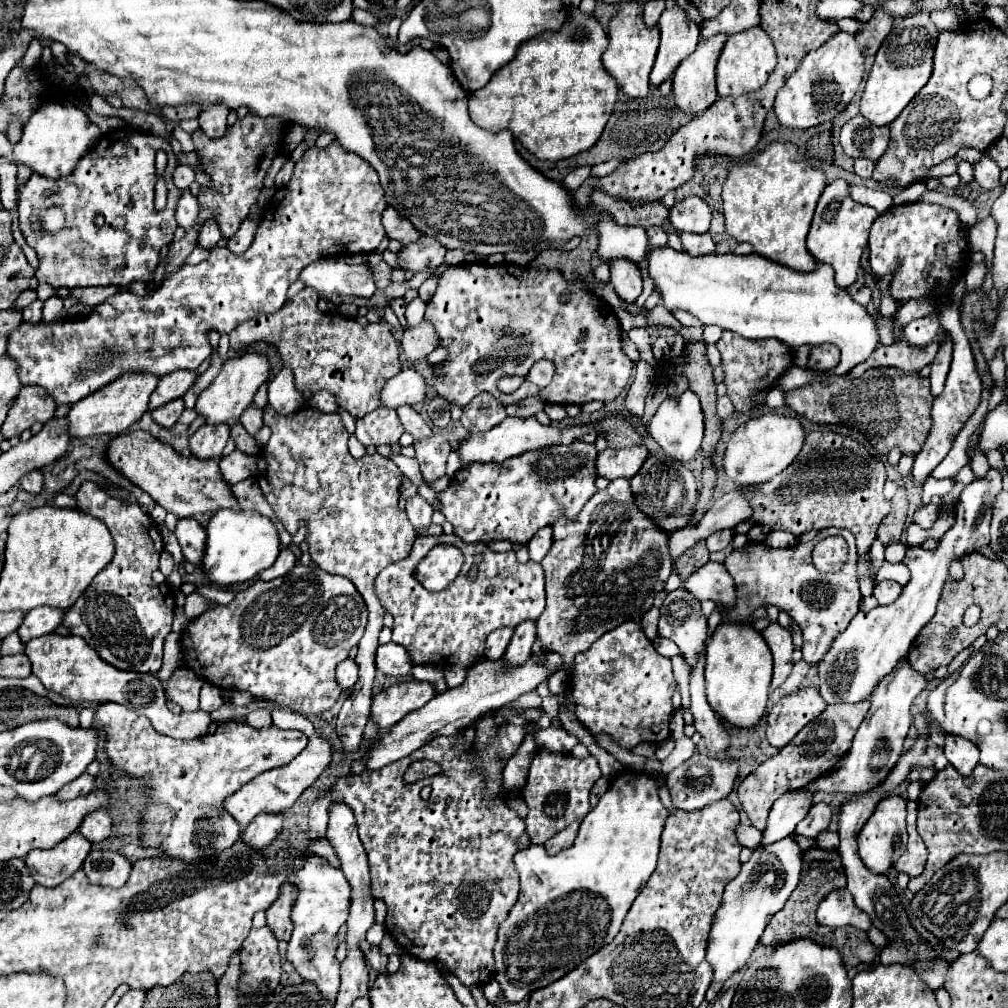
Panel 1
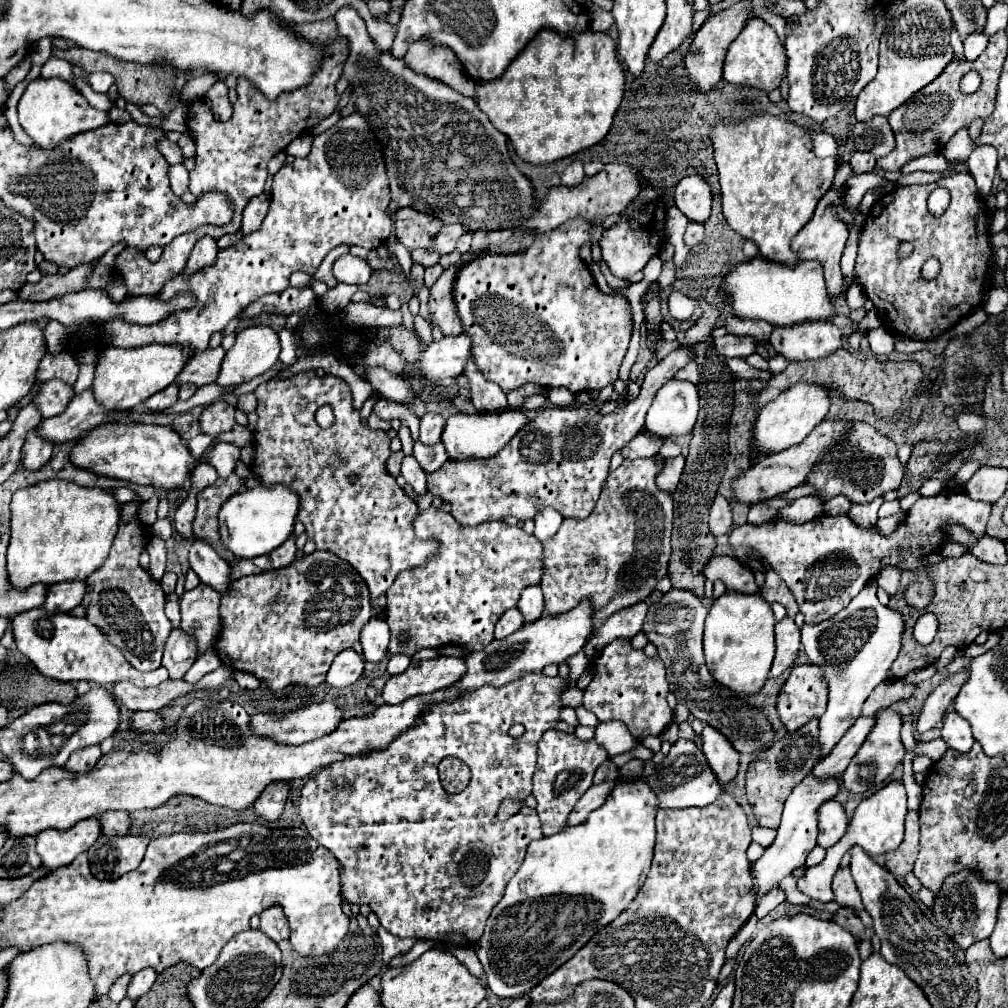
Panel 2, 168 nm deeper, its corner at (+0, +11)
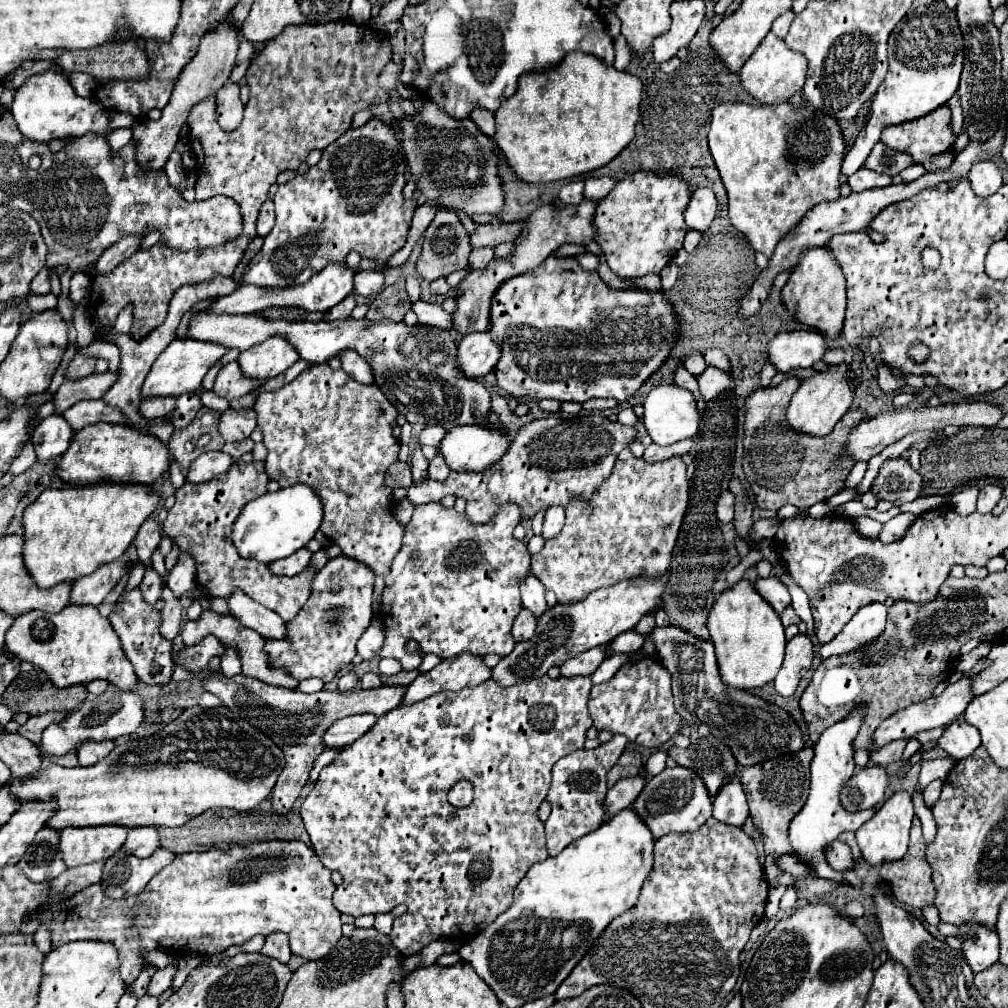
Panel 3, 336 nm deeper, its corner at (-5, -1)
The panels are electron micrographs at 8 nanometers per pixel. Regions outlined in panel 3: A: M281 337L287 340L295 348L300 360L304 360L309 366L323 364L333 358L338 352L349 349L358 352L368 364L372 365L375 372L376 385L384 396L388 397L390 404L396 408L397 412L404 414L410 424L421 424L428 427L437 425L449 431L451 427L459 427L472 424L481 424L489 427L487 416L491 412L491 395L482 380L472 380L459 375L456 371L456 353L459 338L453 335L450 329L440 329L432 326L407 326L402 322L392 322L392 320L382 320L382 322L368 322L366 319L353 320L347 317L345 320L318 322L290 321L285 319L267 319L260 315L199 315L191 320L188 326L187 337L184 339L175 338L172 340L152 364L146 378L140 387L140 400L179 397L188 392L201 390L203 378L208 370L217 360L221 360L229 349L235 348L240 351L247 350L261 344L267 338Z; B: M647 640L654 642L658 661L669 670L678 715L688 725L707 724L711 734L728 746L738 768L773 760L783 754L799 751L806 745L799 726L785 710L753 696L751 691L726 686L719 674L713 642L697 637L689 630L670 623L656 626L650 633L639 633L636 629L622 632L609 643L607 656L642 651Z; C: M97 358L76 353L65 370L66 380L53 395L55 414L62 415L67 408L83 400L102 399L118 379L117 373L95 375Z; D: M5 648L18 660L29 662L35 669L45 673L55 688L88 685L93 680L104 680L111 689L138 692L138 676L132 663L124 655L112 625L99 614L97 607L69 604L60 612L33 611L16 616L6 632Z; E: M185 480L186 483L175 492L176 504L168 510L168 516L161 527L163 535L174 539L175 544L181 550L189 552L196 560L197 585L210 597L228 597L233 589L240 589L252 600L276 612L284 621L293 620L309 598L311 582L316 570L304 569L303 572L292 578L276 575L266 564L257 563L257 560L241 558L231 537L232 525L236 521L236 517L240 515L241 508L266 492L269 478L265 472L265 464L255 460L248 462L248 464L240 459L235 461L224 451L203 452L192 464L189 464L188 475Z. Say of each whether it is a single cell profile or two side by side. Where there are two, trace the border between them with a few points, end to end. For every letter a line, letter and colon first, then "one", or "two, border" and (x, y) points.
A: two, border (187, 337), (213, 342), (229, 348)
B: one
C: two, border (93, 374), (88, 374), (78, 379), (66, 377)
D: one
E: two, border (234, 460), (226, 471), (214, 478), (199, 483), (186, 481)

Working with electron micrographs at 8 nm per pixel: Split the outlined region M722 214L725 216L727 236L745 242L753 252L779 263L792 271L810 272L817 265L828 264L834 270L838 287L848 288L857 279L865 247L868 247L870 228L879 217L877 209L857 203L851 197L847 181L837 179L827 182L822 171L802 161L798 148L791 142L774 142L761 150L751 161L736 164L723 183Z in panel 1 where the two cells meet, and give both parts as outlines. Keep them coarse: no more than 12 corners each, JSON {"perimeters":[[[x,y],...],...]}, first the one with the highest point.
{"perimeters":[[[791,142],[736,164],[727,236],[792,271],[828,182]],[[847,181],[823,188],[806,247],[857,279],[877,209],[857,203]]]}

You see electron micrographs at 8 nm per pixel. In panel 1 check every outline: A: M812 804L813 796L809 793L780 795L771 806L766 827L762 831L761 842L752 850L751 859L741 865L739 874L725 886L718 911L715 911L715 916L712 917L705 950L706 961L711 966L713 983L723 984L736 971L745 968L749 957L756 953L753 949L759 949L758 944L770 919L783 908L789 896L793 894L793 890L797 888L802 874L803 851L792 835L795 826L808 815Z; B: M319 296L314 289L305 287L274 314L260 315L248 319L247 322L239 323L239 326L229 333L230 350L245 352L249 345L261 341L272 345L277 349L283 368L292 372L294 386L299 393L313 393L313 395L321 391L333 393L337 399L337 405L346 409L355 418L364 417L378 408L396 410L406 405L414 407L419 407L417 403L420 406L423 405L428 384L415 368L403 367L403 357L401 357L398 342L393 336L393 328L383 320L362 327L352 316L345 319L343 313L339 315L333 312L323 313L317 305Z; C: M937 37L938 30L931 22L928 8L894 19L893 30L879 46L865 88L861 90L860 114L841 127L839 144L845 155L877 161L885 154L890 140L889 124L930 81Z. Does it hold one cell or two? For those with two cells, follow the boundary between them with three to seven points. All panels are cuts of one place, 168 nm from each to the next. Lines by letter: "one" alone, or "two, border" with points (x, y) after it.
A: two, border (791, 836), (784, 836), (758, 850), (754, 850)
B: two, border (403, 367), (381, 387), (379, 394), (380, 407)
C: two, border (859, 114), (876, 125), (888, 126)

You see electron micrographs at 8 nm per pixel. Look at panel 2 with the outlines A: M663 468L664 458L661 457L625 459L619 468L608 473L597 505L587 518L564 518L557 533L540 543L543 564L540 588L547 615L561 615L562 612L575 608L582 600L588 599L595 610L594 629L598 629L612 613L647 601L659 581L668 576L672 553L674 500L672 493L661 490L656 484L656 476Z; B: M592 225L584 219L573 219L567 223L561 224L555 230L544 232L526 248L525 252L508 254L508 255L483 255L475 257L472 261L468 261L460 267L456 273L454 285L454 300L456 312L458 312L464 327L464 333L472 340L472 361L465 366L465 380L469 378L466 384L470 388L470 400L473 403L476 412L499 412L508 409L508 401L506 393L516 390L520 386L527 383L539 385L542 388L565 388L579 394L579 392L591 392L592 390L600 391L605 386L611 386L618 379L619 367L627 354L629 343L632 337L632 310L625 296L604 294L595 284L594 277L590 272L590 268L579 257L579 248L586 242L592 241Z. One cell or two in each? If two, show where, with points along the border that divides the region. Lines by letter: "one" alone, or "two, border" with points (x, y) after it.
A: one
B: two, border (473, 360), (480, 372), (505, 393)

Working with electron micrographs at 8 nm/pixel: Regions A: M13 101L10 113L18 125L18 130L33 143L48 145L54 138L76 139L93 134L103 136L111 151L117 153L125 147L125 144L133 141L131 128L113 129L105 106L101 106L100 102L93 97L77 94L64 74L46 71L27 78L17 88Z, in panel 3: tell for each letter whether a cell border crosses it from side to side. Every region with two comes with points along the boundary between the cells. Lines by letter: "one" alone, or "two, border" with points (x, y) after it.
A: one

